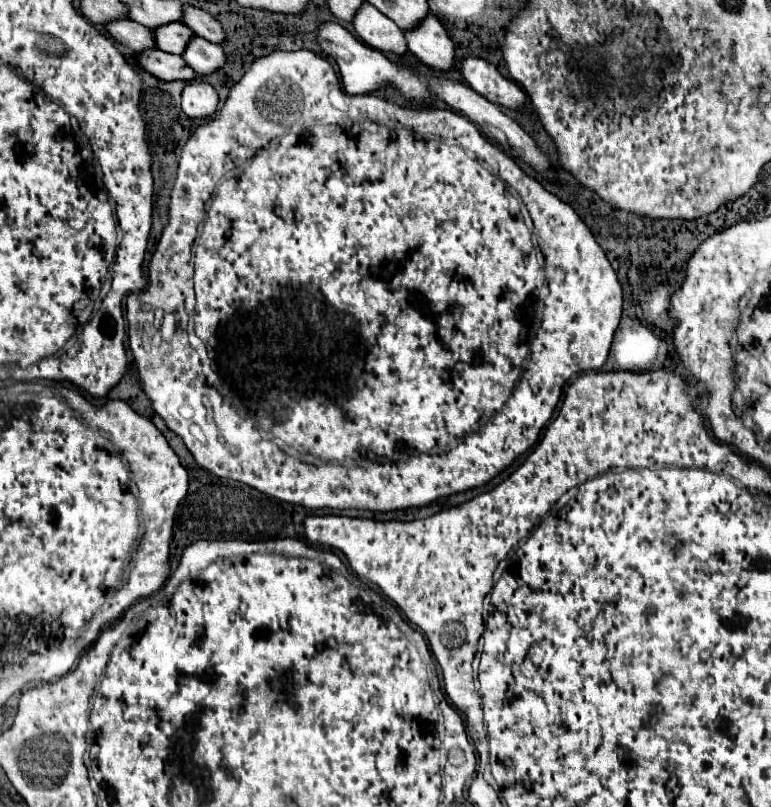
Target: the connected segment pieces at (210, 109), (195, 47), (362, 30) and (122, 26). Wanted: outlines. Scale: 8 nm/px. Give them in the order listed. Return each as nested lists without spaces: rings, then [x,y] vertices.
[[[191,81],[183,89],[181,95],[181,109],[191,119],[205,119],[211,117],[217,109],[217,93],[209,83],[203,81]]]
[[[193,37],[183,53],[183,59],[189,63],[189,67],[193,67],[193,71],[197,71],[197,75],[207,77],[209,73],[217,73],[225,65],[227,55],[221,45]]]
[[[363,3],[353,25],[357,35],[377,51],[395,55],[405,55],[409,51],[403,31],[391,19],[385,19],[385,15],[381,15],[375,7],[369,7],[369,3]]]
[[[119,19],[117,23],[109,23],[107,31],[117,39],[121,45],[129,47],[135,53],[143,53],[147,49],[155,49],[155,33],[131,19]]]

